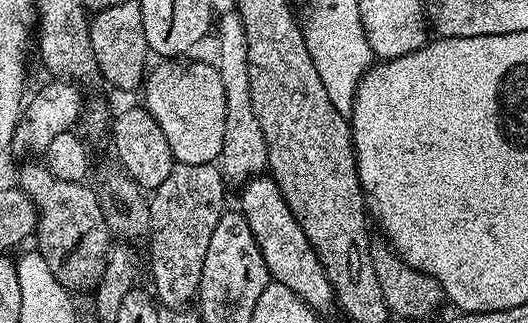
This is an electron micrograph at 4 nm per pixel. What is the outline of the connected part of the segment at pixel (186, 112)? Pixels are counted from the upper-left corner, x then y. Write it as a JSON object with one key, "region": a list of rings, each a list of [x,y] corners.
{"region":[[[174,58],[169,62],[162,62],[158,69],[151,71],[144,80],[144,93],[146,92],[146,100],[144,106],[152,114],[152,118],[156,118],[156,122],[160,122],[160,130],[164,130],[164,138],[168,138],[168,146],[172,146],[172,154],[175,161],[179,164],[213,164],[222,155],[222,147],[224,146],[224,82],[220,82],[220,74],[217,67],[213,63],[205,64],[202,60],[187,59],[183,62],[181,59]]]}

